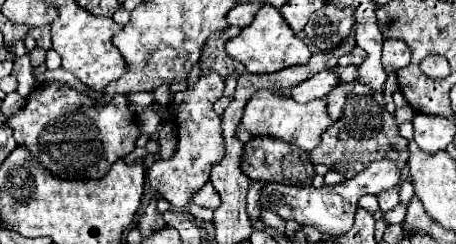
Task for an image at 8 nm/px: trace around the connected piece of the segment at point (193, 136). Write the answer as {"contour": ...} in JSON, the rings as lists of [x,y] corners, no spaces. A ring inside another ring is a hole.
{"contour":[[[205,73],[199,77],[193,89],[175,93],[171,101],[171,113],[177,125],[177,149],[169,159],[157,159],[147,171],[151,189],[155,189],[173,207],[181,209],[187,205],[191,195],[209,181],[211,165],[223,157],[223,137],[221,137],[221,117],[213,111],[213,103],[223,95],[225,81],[217,73]]]}

